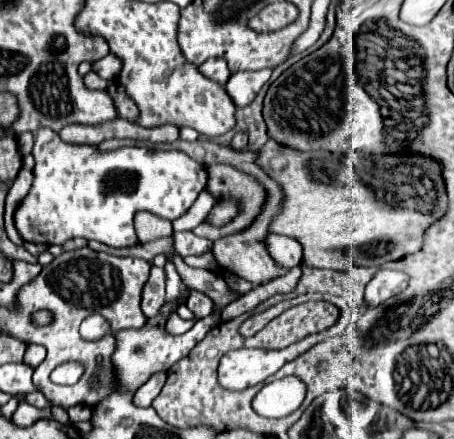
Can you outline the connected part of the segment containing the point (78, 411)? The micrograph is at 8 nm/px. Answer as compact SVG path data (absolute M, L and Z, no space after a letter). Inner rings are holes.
M75 405L67 409L71 422L89 421L92 416L92 408L86 405Z

